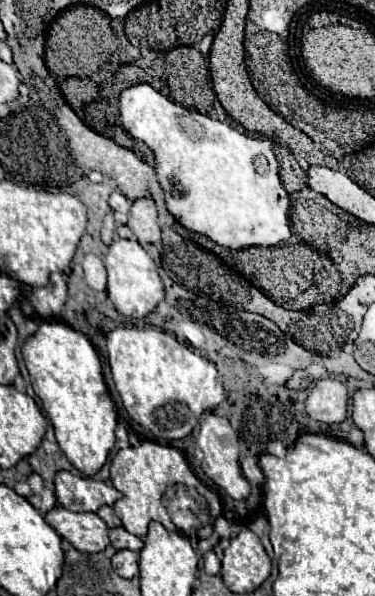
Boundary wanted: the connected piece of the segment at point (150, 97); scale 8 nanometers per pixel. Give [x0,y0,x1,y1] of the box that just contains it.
[119,83,291,249]

